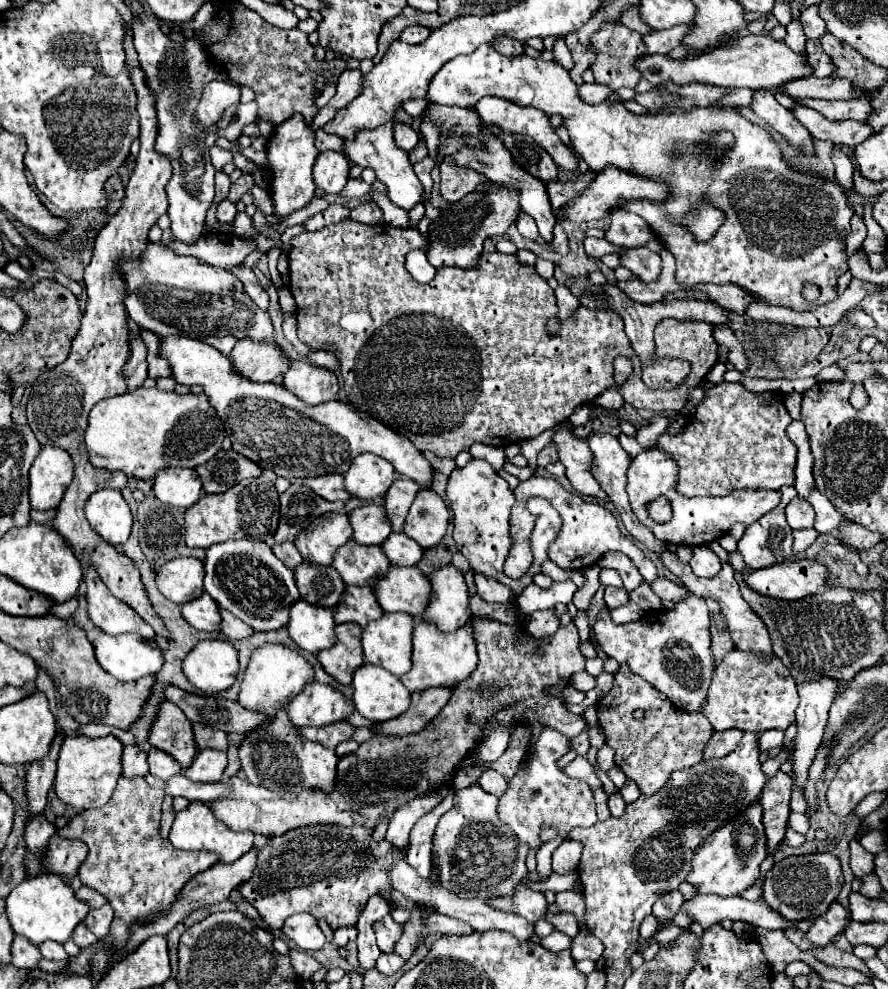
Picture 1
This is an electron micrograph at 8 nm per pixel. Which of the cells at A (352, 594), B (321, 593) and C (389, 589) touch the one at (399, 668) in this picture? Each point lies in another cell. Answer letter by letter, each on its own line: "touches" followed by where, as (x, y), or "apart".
A: touches (372, 620)
B: apart
C: touches (403, 612)

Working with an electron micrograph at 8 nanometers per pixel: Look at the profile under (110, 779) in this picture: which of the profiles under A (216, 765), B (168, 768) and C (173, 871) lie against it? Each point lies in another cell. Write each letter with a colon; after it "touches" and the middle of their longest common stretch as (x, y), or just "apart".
A: apart
B: apart
C: touches (105, 803)

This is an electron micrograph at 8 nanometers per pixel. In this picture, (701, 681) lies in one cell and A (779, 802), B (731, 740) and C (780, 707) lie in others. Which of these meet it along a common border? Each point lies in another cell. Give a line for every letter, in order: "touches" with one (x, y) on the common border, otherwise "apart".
A: apart
B: apart
C: touches (708, 688)

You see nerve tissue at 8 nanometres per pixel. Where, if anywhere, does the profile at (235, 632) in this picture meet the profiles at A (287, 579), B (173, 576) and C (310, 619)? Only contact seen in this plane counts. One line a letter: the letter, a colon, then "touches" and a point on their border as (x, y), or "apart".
A: touches (238, 618)
B: apart
C: apart

